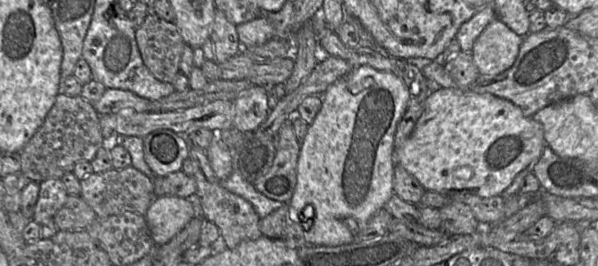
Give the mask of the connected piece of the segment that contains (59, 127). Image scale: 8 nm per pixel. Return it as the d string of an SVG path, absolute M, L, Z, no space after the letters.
M59 92L41 127L19 152L21 173L30 182L61 179L66 173L73 173L79 161L91 162L102 146L108 143L102 136L99 114L92 104L81 96L70 97Z

